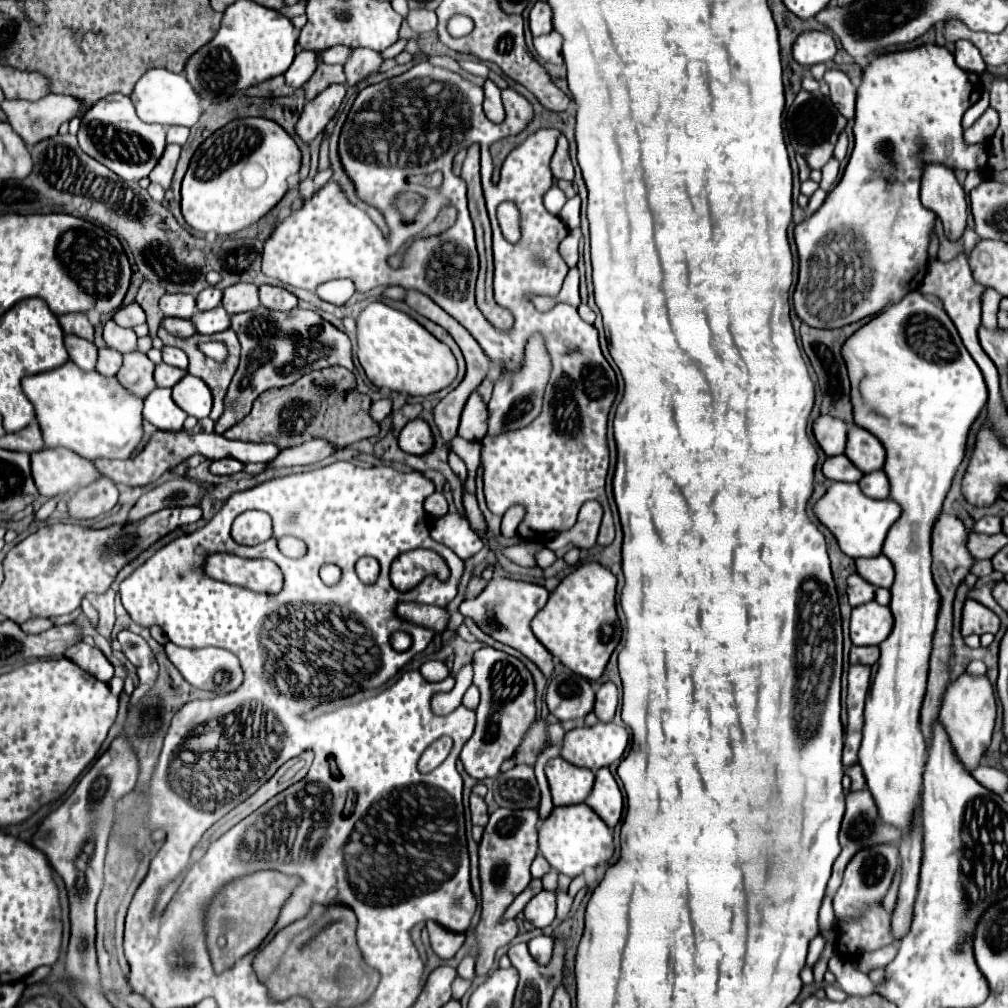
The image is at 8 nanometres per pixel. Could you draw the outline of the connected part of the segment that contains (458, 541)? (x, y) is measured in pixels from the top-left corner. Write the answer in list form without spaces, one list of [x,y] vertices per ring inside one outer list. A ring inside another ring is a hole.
[[[448,513],[430,525],[430,537],[446,547],[450,547],[460,559],[470,559],[482,549],[482,539],[470,529],[466,517],[458,513]]]

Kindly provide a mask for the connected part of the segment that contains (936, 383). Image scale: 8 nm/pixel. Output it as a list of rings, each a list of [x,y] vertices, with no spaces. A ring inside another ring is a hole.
[[[920,291],[908,293],[900,303],[886,307],[854,335],[850,335],[846,345],[842,345],[842,357],[844,355],[850,381],[854,371],[862,371],[858,393],[852,393],[854,423],[862,429],[868,429],[886,447],[884,471],[890,481],[890,499],[894,499],[902,507],[902,515],[890,527],[882,547],[882,553],[892,561],[896,571],[896,581],[890,587],[890,611],[894,615],[894,629],[890,637],[880,643],[880,659],[872,677],[870,697],[866,699],[864,737],[858,753],[858,763],[864,769],[868,789],[874,795],[882,821],[898,825],[906,833],[908,823],[922,799],[920,793],[926,751],[920,731],[920,707],[926,693],[928,659],[940,609],[940,595],[930,573],[930,535],[934,519],[938,517],[938,511],[942,511],[942,501],[950,489],[950,481],[954,479],[954,473],[964,459],[964,445],[970,425],[986,405],[988,391],[982,371],[962,345],[962,339],[946,311],[924,299]]]

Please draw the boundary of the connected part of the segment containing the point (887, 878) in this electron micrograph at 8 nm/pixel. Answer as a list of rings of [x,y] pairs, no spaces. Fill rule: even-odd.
[[[876,845],[870,849],[862,849],[858,851],[852,861],[848,863],[846,871],[844,871],[844,881],[834,897],[834,911],[840,919],[848,919],[848,917],[858,917],[866,905],[872,905],[876,901],[882,901],[882,897],[886,895],[892,877],[898,869],[898,847],[896,845]]]

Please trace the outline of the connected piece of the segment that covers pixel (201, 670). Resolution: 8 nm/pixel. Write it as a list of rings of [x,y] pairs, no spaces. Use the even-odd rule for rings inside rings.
[[[168,643],[166,655],[180,669],[182,677],[196,689],[226,693],[238,689],[242,683],[238,657],[234,657],[234,653],[226,649],[184,649]]]

